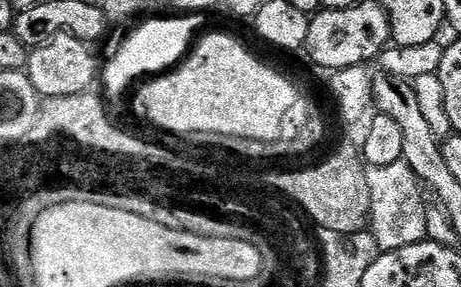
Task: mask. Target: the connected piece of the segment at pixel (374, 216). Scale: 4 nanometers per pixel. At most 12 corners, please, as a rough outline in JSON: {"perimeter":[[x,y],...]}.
{"perimeter":[[405,162],[367,168],[380,252],[427,239],[425,188]]}

